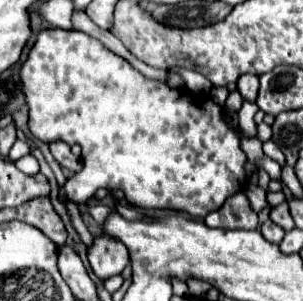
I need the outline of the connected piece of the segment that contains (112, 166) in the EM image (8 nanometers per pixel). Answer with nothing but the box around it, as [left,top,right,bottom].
[19,27,247,219]

